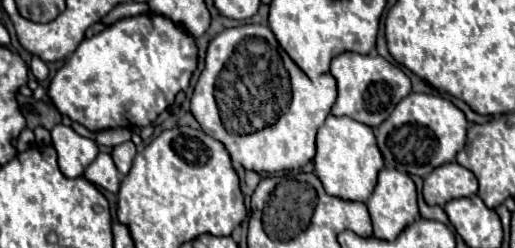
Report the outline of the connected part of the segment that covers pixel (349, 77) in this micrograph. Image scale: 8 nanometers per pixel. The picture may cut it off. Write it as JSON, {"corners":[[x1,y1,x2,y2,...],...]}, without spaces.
{"corners":[[343,52,331,60,331,74,337,80,337,100,333,104,335,116,349,116,361,124,371,128,385,122,391,110,411,92,411,80,405,72,393,64,389,64,379,54,355,54]]}

